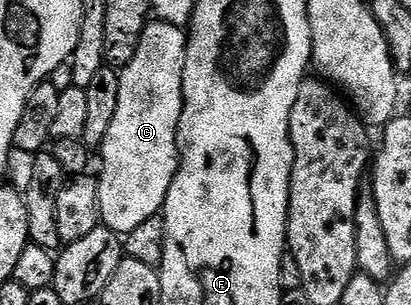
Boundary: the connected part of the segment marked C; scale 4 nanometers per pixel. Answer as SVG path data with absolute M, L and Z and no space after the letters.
M154 19L141 31L135 58L131 58L131 62L120 69L115 118L111 118L111 130L107 130L107 138L103 138L99 149L101 176L97 186L101 224L118 234L135 230L135 226L147 222L147 218L158 215L164 209L171 182L177 173L177 127L183 107L186 39L185 28L176 28Z

